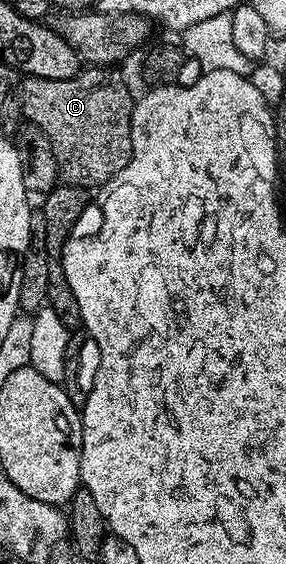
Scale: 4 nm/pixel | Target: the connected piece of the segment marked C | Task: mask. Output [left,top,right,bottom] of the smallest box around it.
[21,65,136,188]

